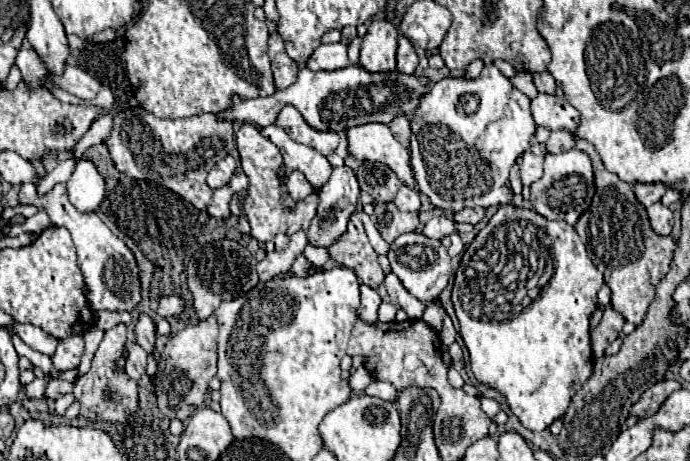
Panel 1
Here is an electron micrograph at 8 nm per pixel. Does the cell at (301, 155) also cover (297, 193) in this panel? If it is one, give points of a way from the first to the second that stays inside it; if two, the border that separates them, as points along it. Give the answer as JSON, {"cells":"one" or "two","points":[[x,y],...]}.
{"cells":"two","points":[[285,180],[288,180],[294,171],[300,171],[308,180],[308,183],[317,190]]}

